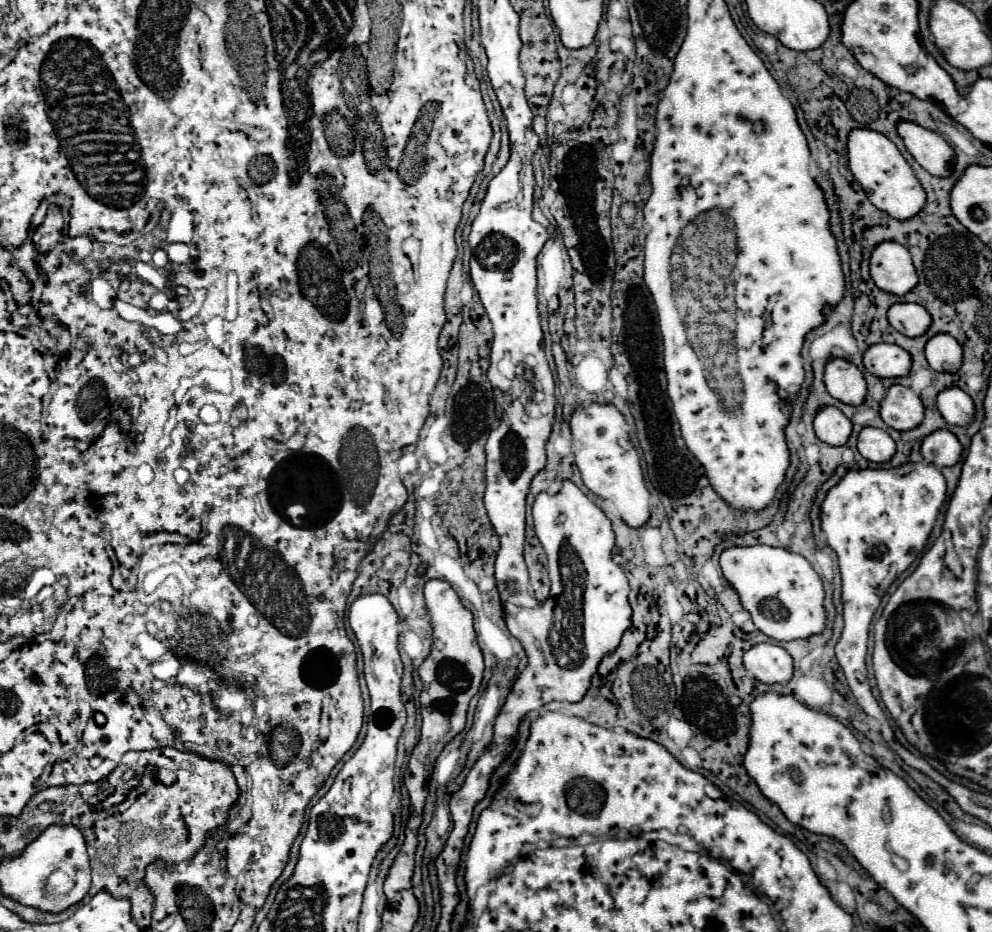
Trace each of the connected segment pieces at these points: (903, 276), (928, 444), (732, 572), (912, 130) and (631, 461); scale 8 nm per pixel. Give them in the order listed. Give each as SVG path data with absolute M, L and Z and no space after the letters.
M882 241L870 255L870 275L874 283L888 293L904 295L918 283L910 253L896 241Z
M938 429L922 439L920 451L928 463L940 469L940 467L950 467L960 459L962 445L954 433L950 433L948 429Z
M734 545L720 553L720 567L726 583L738 593L742 607L752 615L754 625L776 641L804 639L824 629L824 589L818 573L798 553L784 547Z
M898 121L898 135L902 137L908 153L932 175L948 175L954 161L952 147L930 129L912 121Z
M592 403L572 413L570 429L576 443L576 465L584 485L602 499L612 501L630 527L644 525L650 517L650 493L642 477L640 457L628 437L624 415L612 403Z

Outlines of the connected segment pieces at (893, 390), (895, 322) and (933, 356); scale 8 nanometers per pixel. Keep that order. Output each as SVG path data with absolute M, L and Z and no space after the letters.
M892 385L880 405L880 417L892 429L910 431L922 421L924 405L910 387Z
M894 303L888 309L888 323L906 337L918 337L928 329L930 315L922 305Z
M936 333L934 337L930 337L926 341L924 353L926 353L928 365L934 371L954 373L958 371L960 361L962 361L962 347L948 333Z

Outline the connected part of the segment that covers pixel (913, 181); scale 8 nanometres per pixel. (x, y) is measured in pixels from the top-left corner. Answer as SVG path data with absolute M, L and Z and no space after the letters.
M860 127L852 129L848 135L848 167L854 179L866 191L870 203L878 207L880 211L888 213L890 217L910 219L922 209L926 201L926 193L920 181L914 177L902 153L896 149L896 145L886 135L872 131L872 129L860 129Z

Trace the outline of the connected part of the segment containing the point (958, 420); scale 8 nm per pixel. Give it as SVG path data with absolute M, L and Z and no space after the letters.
M950 387L940 391L936 401L938 401L938 411L950 425L968 425L974 417L974 403L960 387Z

